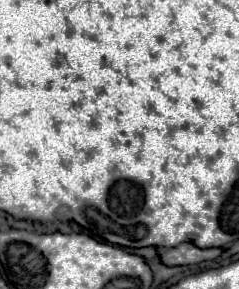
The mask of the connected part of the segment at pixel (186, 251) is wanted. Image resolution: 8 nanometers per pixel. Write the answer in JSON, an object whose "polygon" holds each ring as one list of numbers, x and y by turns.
{"polygon":[[182,243,172,249,160,249,160,261,168,267,196,265,202,261,216,259,220,253,222,253,222,249,198,249,192,243]]}

